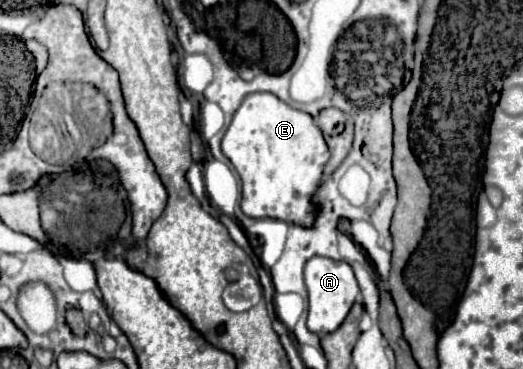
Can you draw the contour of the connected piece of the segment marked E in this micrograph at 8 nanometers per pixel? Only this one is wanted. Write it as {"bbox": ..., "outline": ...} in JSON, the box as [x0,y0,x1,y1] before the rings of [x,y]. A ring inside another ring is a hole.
{"bbox":[222,94,330,226],"outline":[[[248,94],[222,138],[222,152],[240,174],[240,206],[246,216],[268,216],[300,226],[312,226],[316,208],[310,196],[320,184],[330,152],[310,114],[288,106],[274,94]]]}

